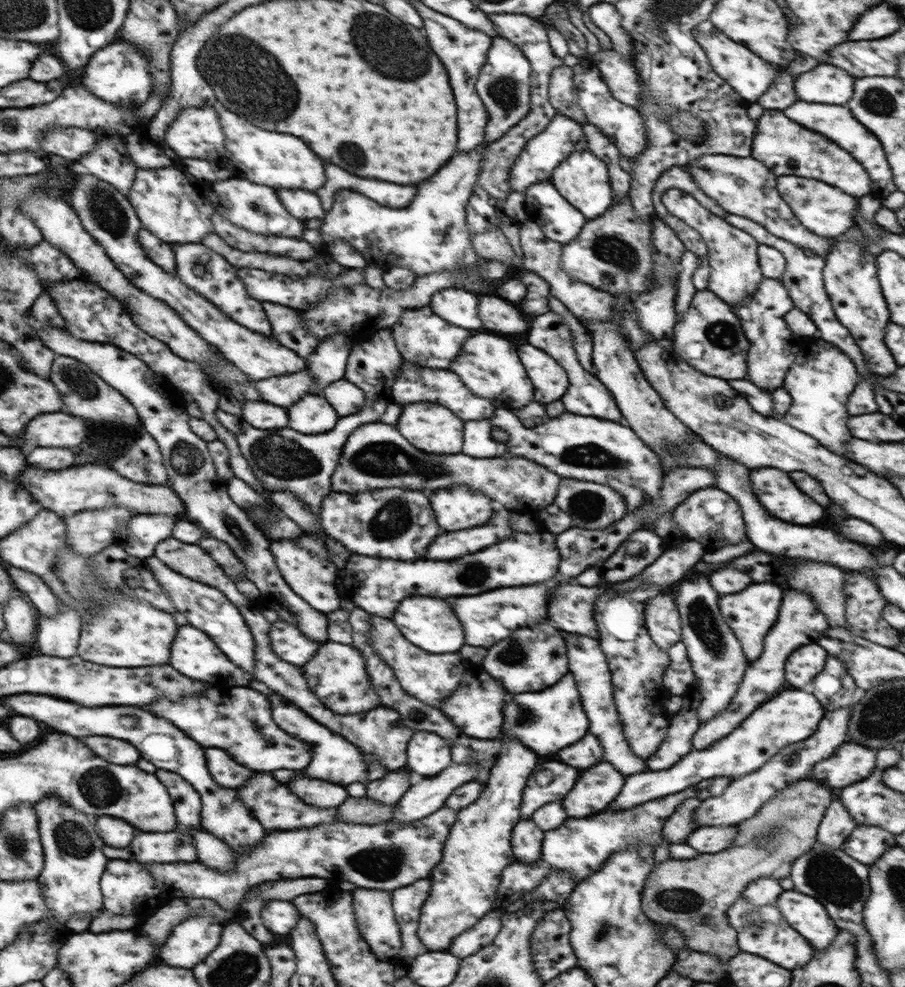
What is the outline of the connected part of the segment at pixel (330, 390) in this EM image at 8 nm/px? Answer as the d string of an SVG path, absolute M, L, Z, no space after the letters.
M348 380L332 382L328 388L324 388L324 398L334 406L338 416L342 417L350 416L352 412L360 412L366 402L364 392Z

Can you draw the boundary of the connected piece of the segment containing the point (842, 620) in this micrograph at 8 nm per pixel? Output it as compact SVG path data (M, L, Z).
M802 560L796 564L796 574L788 584L816 600L816 606L822 610L830 627L850 630L846 623L844 574L840 568L826 562Z

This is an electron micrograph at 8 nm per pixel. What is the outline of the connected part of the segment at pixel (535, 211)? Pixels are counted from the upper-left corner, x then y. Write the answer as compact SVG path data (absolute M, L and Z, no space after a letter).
M550 180L528 185L524 196L528 218L539 224L550 240L568 244L580 234L588 221L556 190Z

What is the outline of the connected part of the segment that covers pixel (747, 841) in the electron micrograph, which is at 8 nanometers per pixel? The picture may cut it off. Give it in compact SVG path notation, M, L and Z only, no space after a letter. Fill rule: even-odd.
M816 780L788 784L788 788L776 792L776 796L758 808L756 816L734 825L737 836L730 850L718 852L712 858L702 854L694 860L660 862L650 872L641 893L644 914L655 924L676 928L691 951L718 955L727 966L740 951L737 932L727 920L728 908L739 900L747 884L752 881L760 877L780 879L791 876L793 863L806 855L817 842L819 823L835 795L835 790ZM794 790L796 800L806 802L806 810L810 814L806 822L802 822L802 810L796 810L794 806Z

